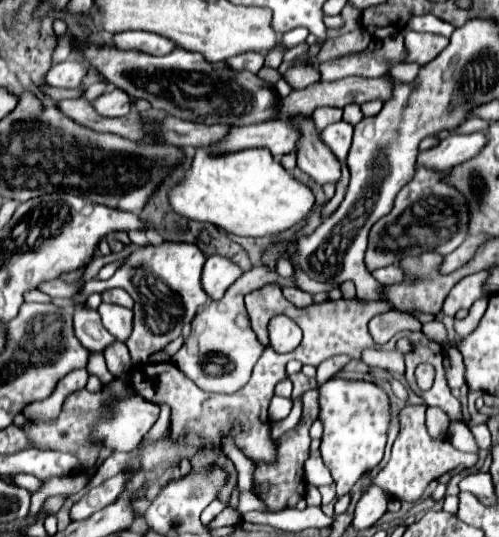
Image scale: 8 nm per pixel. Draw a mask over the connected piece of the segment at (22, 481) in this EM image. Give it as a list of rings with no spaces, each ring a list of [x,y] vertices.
[[[15,474],[15,476],[11,476],[11,480],[17,484],[17,486],[21,486],[21,488],[27,488],[27,490],[39,490],[39,486],[41,486],[41,480],[39,478],[35,478],[35,476],[31,476],[31,474]]]

